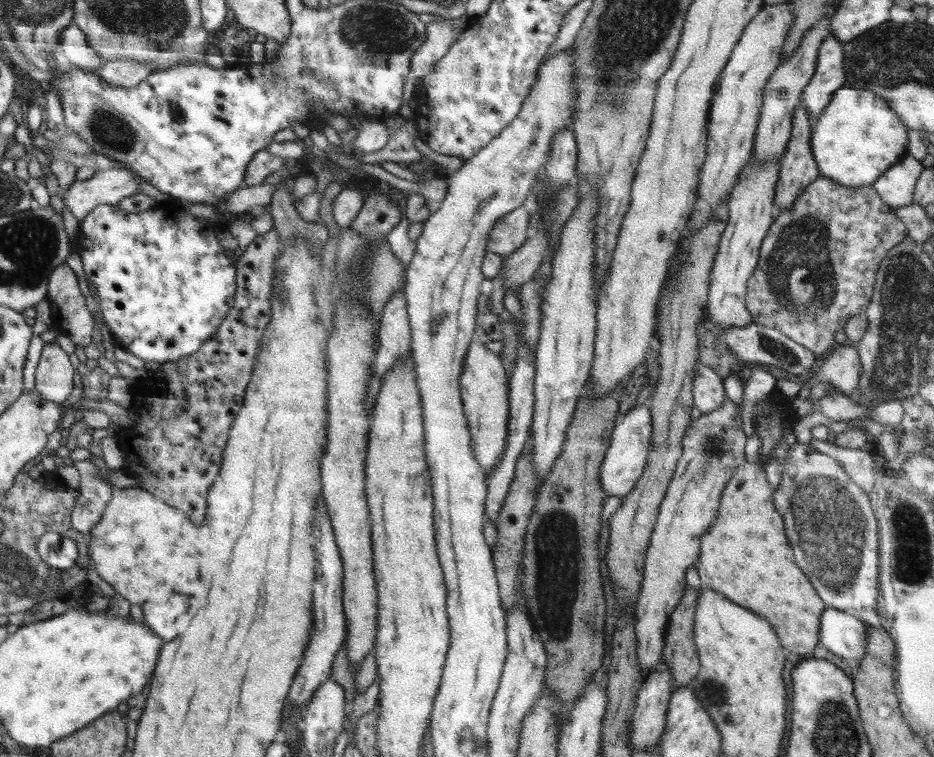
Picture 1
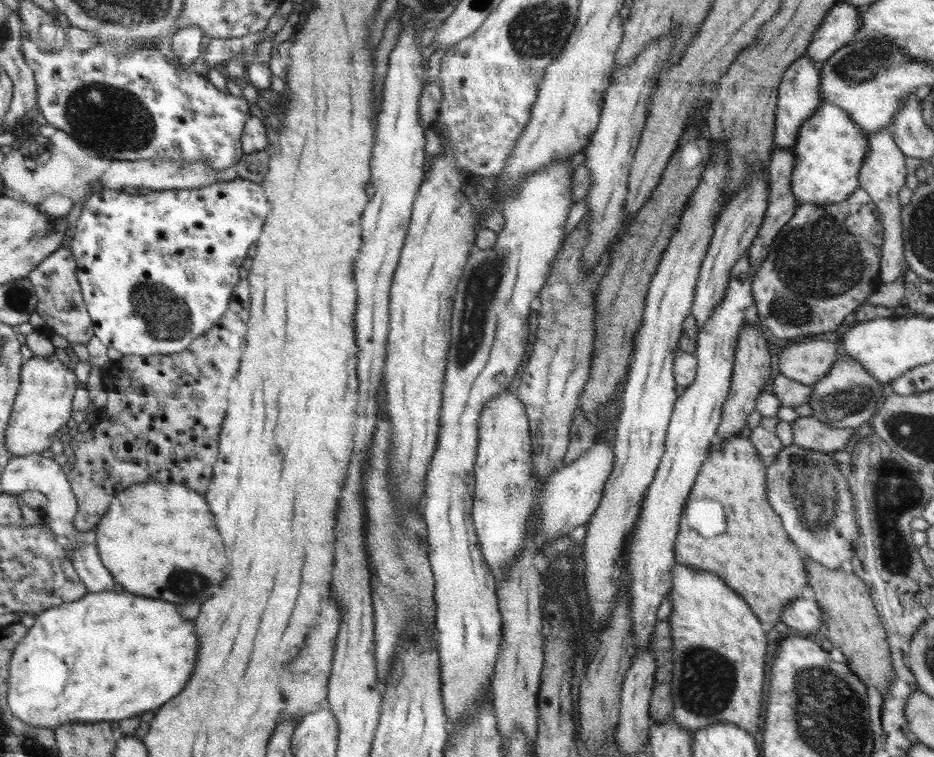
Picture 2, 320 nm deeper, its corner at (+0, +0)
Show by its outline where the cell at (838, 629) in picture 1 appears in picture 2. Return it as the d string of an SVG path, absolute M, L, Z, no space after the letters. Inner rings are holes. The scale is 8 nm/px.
M796 598L790 605L786 605L780 613L779 619L787 627L804 633L822 632L824 619L819 604L814 600Z

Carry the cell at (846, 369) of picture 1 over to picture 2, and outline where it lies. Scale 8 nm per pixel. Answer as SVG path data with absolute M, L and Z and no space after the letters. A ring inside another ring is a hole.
M837 342L793 343L780 354L779 374L805 385L818 382L838 360Z

